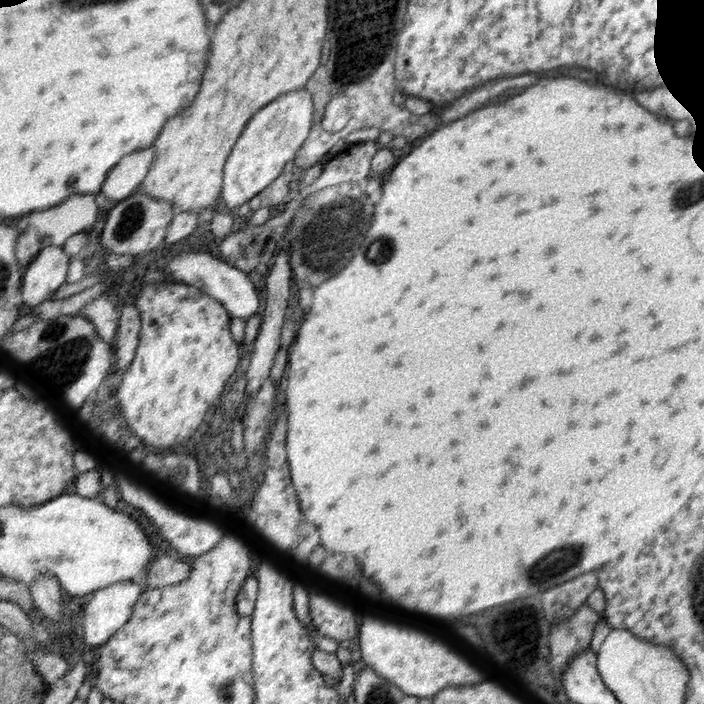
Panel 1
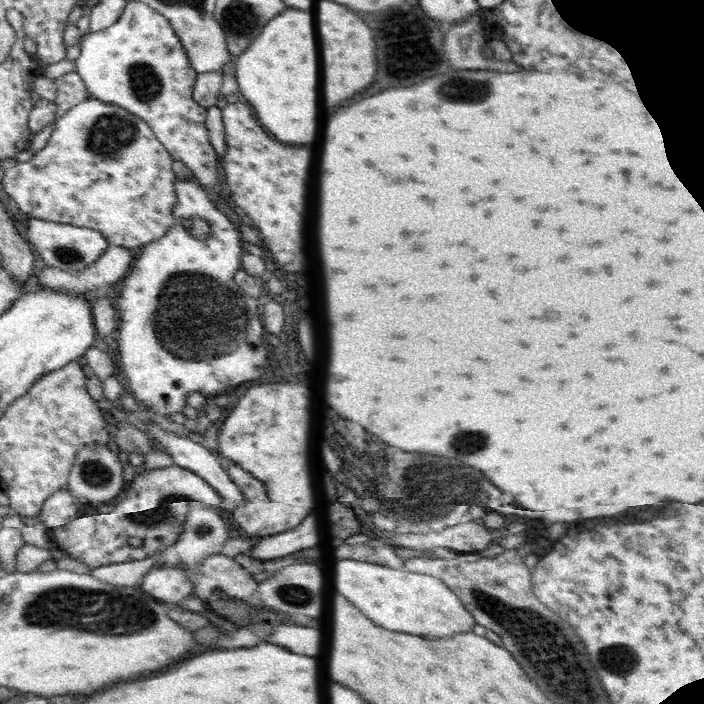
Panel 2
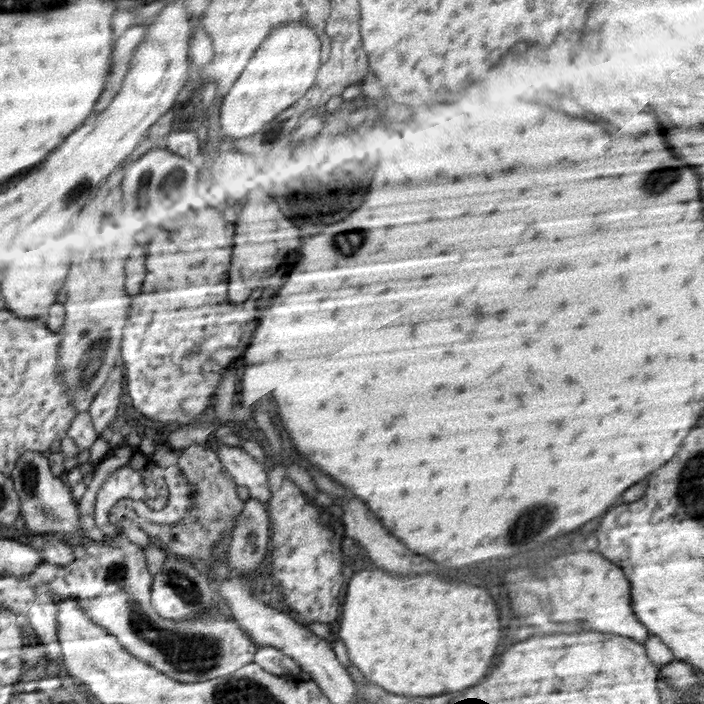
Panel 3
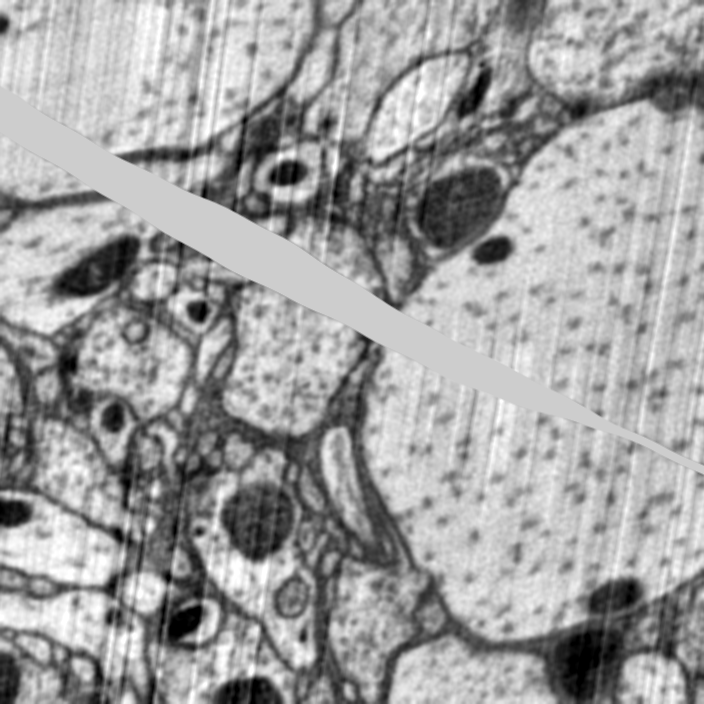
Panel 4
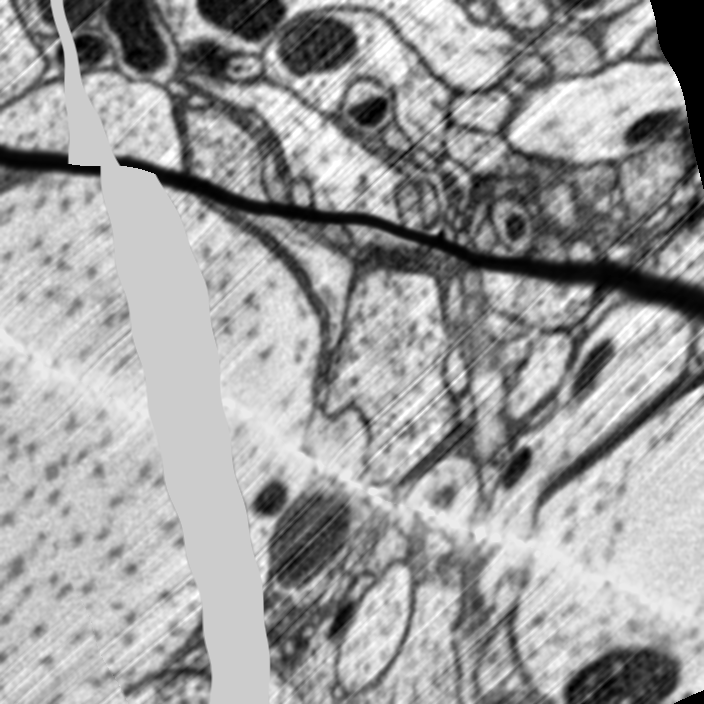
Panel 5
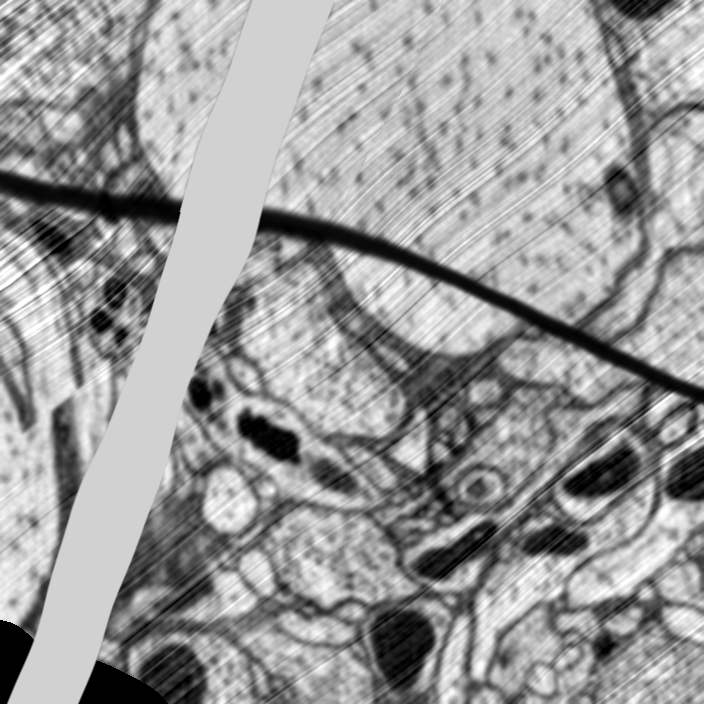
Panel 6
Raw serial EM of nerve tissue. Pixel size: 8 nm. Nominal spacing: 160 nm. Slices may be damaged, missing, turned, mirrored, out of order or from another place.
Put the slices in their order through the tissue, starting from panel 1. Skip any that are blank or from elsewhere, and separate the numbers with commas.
1, 2, 4, 5, 3, 6

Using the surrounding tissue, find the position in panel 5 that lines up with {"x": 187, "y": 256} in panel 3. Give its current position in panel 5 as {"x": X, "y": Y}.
{"x": 410, "y": 427}

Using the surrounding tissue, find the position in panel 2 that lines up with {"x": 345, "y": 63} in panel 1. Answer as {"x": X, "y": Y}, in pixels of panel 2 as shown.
{"x": 506, "y": 622}

